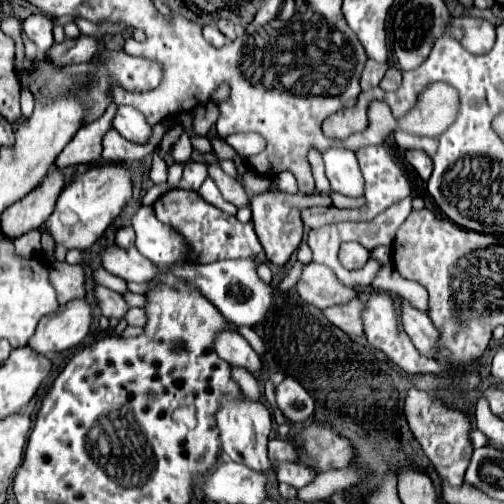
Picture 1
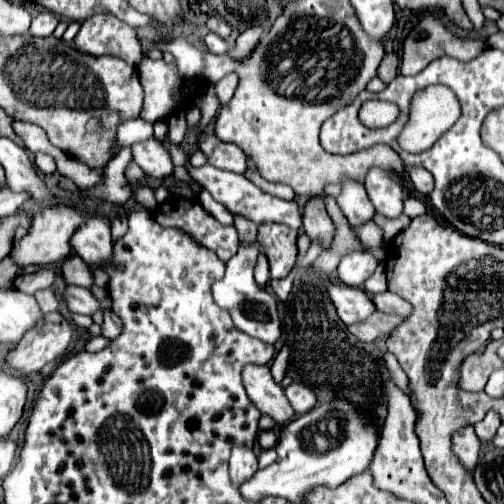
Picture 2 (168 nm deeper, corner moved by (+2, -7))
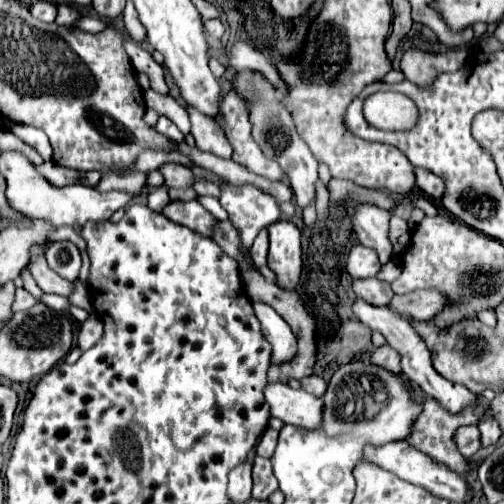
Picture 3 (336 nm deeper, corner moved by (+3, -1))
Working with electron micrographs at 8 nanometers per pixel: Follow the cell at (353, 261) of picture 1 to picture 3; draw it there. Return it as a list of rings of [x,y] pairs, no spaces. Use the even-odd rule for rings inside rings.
[[[356,245],[352,251],[350,251],[350,257],[348,257],[348,263],[346,263],[346,269],[348,273],[354,277],[354,279],[364,279],[364,277],[376,277],[376,273],[380,271],[380,261],[378,261],[378,255],[364,247],[364,245]]]

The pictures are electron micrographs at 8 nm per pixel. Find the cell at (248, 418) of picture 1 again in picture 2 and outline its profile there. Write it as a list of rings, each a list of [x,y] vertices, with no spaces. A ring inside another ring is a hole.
[[[233,445],[231,459],[229,459],[229,473],[233,485],[239,487],[251,478],[258,470],[258,460],[255,451],[247,445]]]

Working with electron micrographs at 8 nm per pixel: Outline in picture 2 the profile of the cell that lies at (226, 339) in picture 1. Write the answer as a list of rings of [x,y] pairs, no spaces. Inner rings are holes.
[[[245,365],[243,387],[247,389],[247,395],[253,405],[261,413],[271,415],[277,423],[285,423],[295,415],[285,399],[283,387],[273,381],[267,365]]]

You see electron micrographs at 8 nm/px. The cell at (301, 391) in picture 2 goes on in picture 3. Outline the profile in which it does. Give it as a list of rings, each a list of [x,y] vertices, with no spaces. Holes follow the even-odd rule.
[[[318,375],[304,377],[304,381],[300,381],[300,383],[302,383],[304,391],[308,391],[308,393],[312,393],[312,395],[316,395],[316,397],[322,397],[324,391],[326,391],[326,387],[328,387],[328,383],[326,383],[322,377],[318,377]]]

